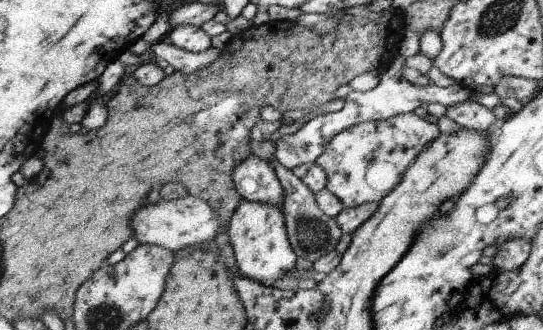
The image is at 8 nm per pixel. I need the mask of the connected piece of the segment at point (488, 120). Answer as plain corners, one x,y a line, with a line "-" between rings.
474,98
446,108
445,115
460,124
461,128
472,128
478,132
490,131
498,123
494,112

